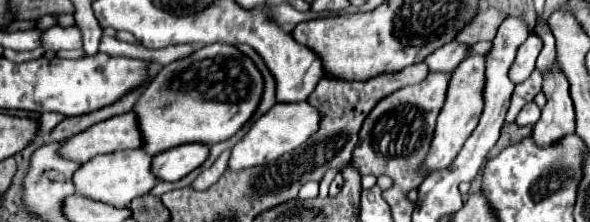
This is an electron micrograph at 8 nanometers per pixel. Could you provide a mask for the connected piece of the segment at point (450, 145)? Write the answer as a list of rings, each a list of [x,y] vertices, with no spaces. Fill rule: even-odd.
[[[483,55],[467,57],[453,71],[451,83],[449,83],[449,89],[447,89],[445,105],[443,105],[439,117],[437,117],[431,149],[429,149],[427,157],[423,159],[423,167],[429,173],[447,169],[453,163],[453,159],[457,157],[457,153],[461,151],[461,147],[467,141],[467,137],[471,135],[471,131],[477,127],[481,111],[483,111],[483,85],[485,85],[485,57]]]

